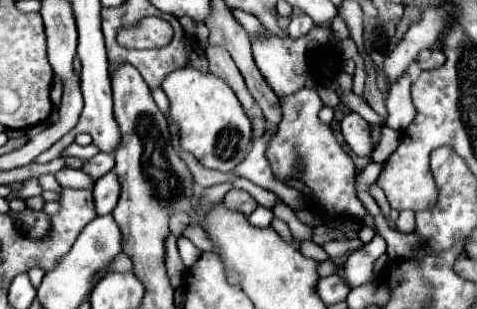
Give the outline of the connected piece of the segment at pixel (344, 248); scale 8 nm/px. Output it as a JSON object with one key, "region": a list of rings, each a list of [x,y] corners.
{"region":[[[356,238],[356,240],[346,240],[346,242],[336,242],[336,240],[332,240],[332,242],[326,242],[322,248],[328,252],[330,258],[340,258],[340,256],[344,256],[344,254],[348,254],[348,252],[360,250],[360,248],[362,248],[362,242],[360,242],[358,238]]]}

